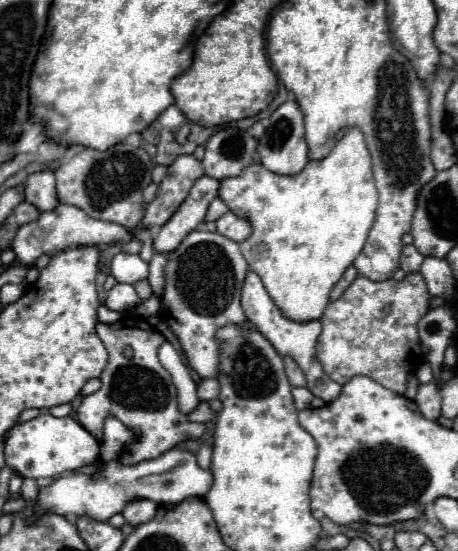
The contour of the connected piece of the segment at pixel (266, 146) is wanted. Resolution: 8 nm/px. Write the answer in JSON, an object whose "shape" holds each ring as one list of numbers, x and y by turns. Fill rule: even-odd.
{"shape":[[296,101,282,103,266,119,266,133,258,141,258,155,260,155,260,163,266,169,280,175,296,175,298,171,302,171,302,167,306,167,310,157,308,157,308,145,304,139,304,113]]}

